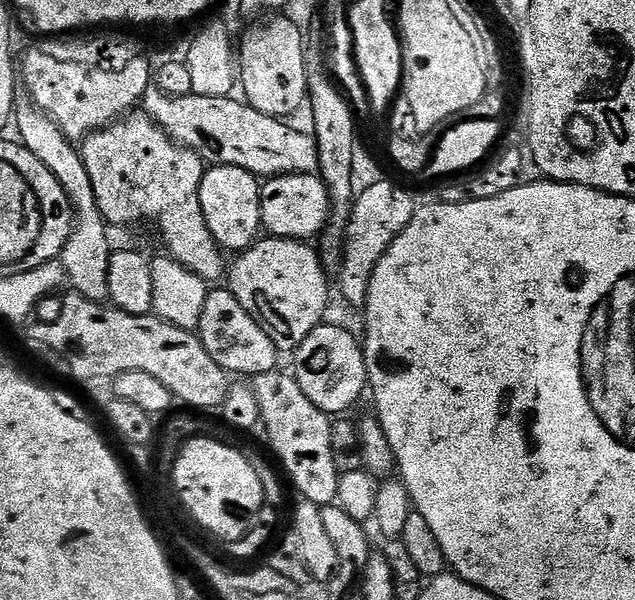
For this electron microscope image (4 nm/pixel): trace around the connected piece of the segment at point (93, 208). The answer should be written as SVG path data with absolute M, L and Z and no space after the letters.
M17 89L13 104L14 124L18 126L19 141L59 180L72 204L73 230L60 255L69 287L77 295L105 303L109 294L109 258L112 246L108 240L108 223L97 206L94 188L79 149L65 132L33 102L25 89Z

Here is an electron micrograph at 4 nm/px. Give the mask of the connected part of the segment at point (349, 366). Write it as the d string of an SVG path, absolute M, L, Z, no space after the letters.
M325 322L316 327L297 348L294 375L302 392L329 416L340 416L367 391L368 371L361 341L348 330Z

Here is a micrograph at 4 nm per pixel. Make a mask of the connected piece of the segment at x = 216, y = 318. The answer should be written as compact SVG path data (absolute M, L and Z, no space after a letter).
M216 286L209 291L198 335L202 346L206 346L206 354L218 362L223 372L236 378L275 372L279 365L276 363L282 359L280 349L270 342L270 334L266 334L266 330L262 330L262 326L258 326L250 314L246 314L242 302L238 302L238 298L234 298L234 294L224 286Z

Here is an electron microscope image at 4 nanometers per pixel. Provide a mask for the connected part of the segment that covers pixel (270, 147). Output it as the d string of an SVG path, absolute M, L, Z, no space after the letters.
M150 86L144 92L142 110L164 133L202 157L205 165L238 166L257 178L286 176L302 172L315 173L320 155L315 135L291 128L291 123L254 110L243 99L229 99L228 112L220 112L221 101L196 95L174 97L162 89Z

